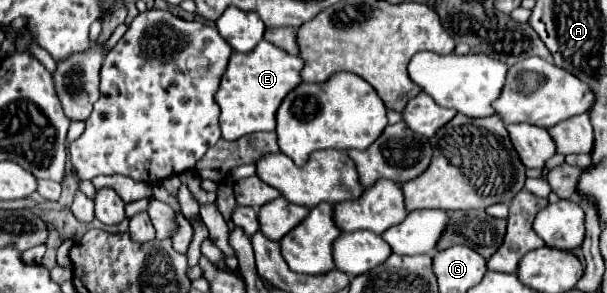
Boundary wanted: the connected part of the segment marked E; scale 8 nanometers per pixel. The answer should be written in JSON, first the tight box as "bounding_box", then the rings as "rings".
{"bounding_box":[215,40,303,142],"rings":[[[261,40],[257,48],[253,48],[247,54],[233,52],[227,70],[221,78],[221,86],[215,94],[215,102],[221,108],[219,126],[223,138],[231,142],[253,132],[275,130],[275,112],[285,94],[301,82],[299,78],[301,68],[303,60],[299,56],[289,56],[265,40]]]}

